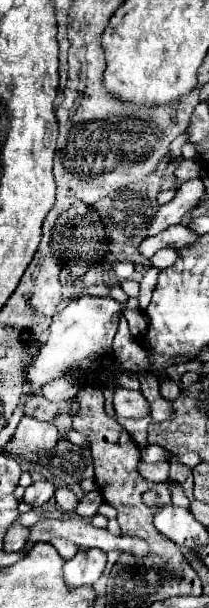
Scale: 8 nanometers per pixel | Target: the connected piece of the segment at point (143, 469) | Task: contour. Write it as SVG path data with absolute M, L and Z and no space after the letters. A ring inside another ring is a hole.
M157 461L157 463L141 463L139 473L149 481L167 481L169 479L169 461Z

